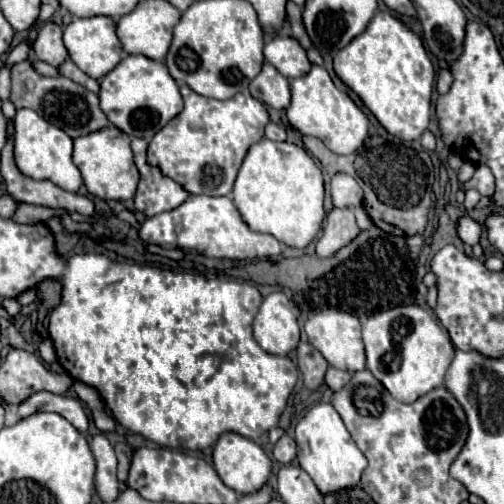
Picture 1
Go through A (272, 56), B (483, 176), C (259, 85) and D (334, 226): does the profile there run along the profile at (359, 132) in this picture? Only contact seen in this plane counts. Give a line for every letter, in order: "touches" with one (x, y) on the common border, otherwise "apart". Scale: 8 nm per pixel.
A: touches (302, 75)
B: apart
C: touches (290, 95)
D: apart

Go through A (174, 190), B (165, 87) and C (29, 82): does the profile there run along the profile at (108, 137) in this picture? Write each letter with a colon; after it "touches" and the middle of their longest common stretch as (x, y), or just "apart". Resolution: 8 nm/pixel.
A: touches (135, 166)
B: touches (120, 130)
C: touches (91, 133)

